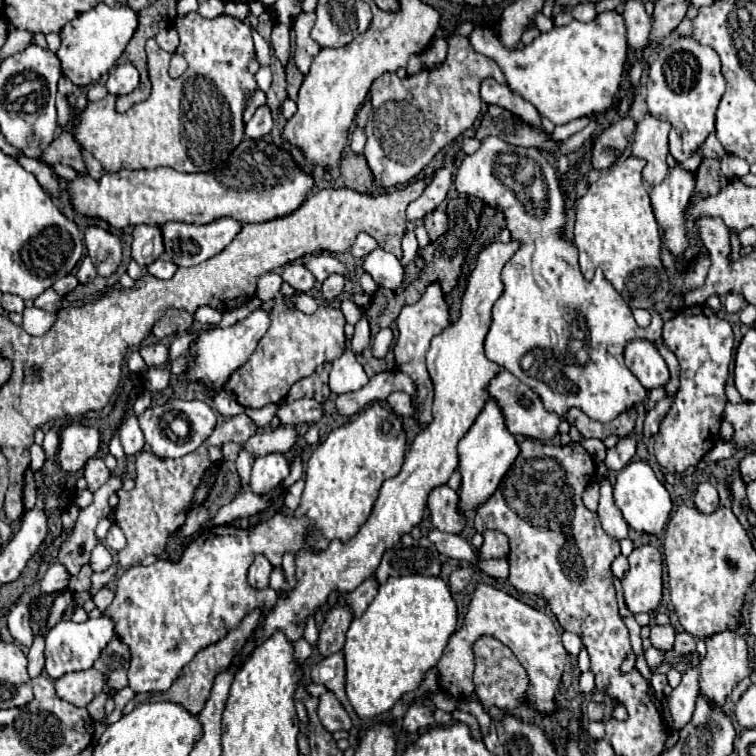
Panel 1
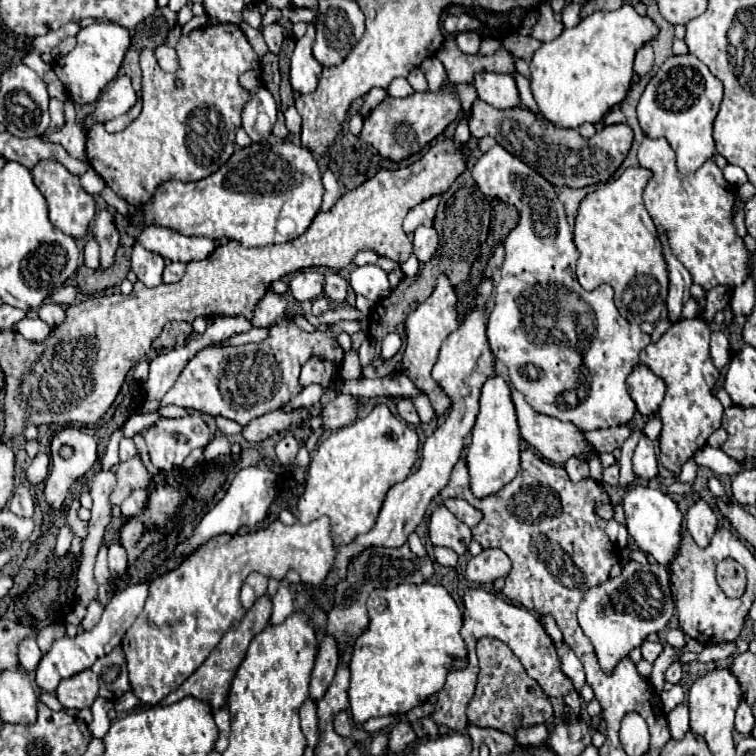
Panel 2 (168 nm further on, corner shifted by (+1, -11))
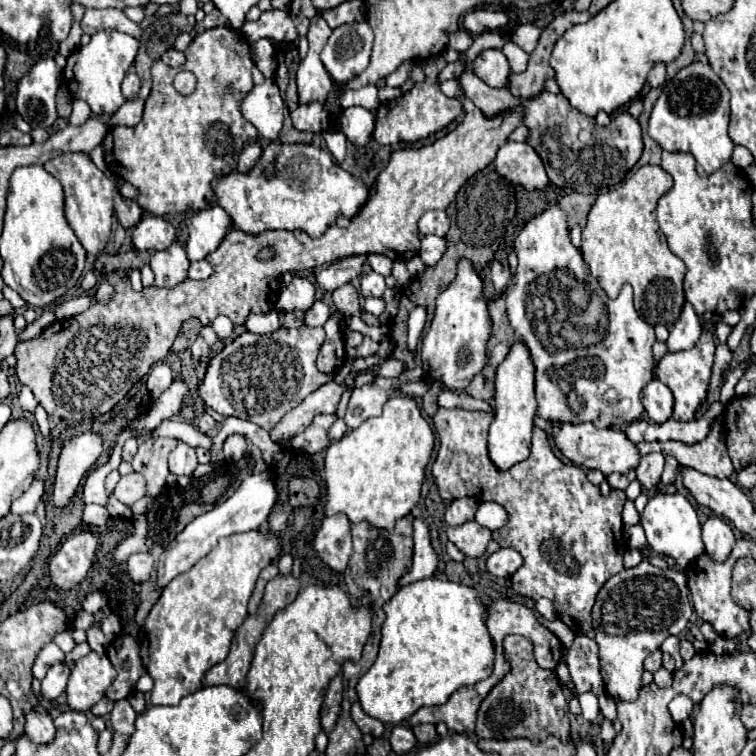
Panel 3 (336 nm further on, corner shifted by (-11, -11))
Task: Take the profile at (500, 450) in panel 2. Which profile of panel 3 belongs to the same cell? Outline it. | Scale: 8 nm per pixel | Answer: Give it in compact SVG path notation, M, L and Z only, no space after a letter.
M516 341L510 347L508 357L496 369L496 393L494 393L494 421L488 433L488 457L500 469L508 471L520 461L526 461L530 455L530 439L532 439L532 419L536 415L536 399L534 399L534 367L524 343Z

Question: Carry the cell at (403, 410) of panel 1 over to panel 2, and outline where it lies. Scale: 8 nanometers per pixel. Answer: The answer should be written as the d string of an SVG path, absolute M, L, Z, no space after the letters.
M400 399L398 401L398 413L404 421L408 421L410 425L418 425L420 423L420 417L416 413L416 407L412 403L412 399Z

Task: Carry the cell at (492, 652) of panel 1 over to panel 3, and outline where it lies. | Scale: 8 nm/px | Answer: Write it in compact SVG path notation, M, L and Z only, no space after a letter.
M520 635L504 637L504 657L510 665L510 671L482 701L478 709L476 735L480 739L526 737L532 743L538 743L548 735L556 735L562 741L570 741L568 701L558 677L554 677L554 671L538 667L532 655L532 643L528 643Z

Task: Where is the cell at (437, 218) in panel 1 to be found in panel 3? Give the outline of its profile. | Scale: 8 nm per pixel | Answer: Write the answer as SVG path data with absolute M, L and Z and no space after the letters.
M424 235L422 237L422 247L420 247L420 259L426 263L426 265L436 265L444 251L446 251L448 243L444 237L438 237L438 235Z

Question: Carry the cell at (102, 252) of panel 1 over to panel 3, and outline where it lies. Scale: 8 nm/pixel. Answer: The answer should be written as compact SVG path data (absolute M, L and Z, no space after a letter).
M122 195L114 197L114 211L118 223L124 229L132 229L132 225L136 225L142 219L142 207L132 199L124 199Z

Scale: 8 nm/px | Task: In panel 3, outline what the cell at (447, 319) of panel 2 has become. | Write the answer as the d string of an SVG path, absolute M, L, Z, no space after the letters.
M460 259L456 279L444 289L436 299L434 317L430 323L430 331L422 339L422 363L424 363L424 379L426 381L438 381L450 391L462 391L470 385L474 375L478 375L486 363L486 341L490 337L490 319L488 319L488 307L486 299L482 295L482 279L476 275L472 263L466 259Z

